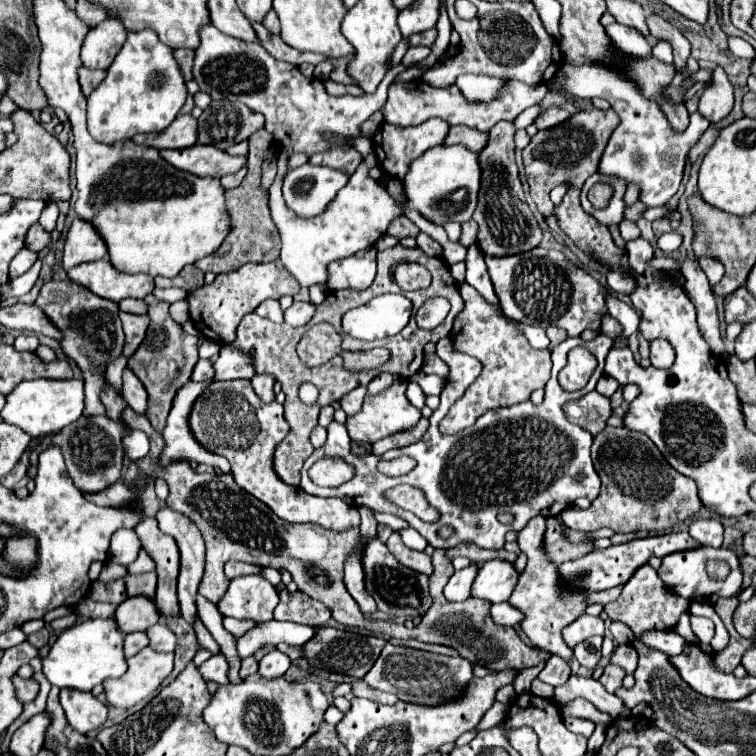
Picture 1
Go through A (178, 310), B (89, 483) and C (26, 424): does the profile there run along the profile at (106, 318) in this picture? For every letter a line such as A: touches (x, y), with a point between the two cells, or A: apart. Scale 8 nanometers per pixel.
A: apart
B: touches (93, 415)
C: touches (84, 396)

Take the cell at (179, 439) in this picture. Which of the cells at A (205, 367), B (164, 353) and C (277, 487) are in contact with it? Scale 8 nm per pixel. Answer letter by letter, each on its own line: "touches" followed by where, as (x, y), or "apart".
A: touches (199, 381)
B: touches (172, 404)
C: touches (195, 436)

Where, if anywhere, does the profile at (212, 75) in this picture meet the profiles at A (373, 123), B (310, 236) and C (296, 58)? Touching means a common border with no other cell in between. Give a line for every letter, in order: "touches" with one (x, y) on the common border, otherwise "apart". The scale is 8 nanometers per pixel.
A: touches (367, 119)
B: touches (282, 149)
C: touches (275, 57)

